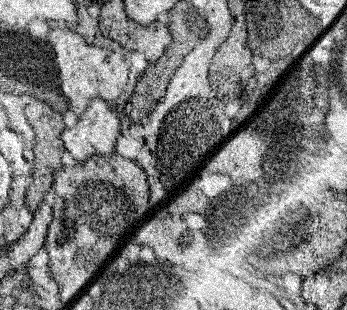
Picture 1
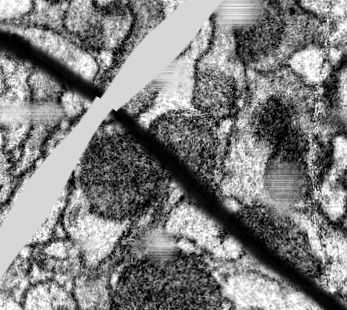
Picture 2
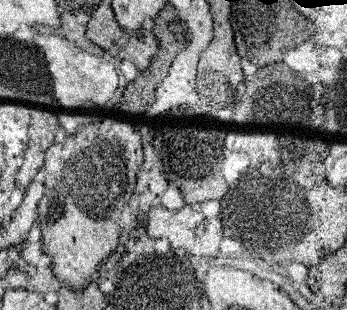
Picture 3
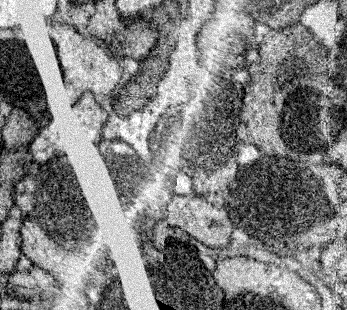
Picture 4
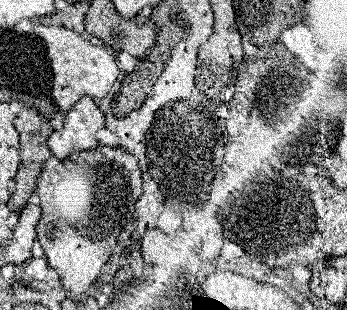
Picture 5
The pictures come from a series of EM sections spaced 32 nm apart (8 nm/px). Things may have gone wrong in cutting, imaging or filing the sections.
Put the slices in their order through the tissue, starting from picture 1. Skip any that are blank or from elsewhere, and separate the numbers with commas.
1, 3, 5, 2, 4

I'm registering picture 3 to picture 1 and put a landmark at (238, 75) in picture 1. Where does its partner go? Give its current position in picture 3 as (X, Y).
(227, 81)

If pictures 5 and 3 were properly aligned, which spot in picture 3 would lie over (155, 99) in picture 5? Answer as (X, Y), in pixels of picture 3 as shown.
(154, 106)

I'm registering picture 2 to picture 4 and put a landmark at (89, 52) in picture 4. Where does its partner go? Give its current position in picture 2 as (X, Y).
(63, 48)

